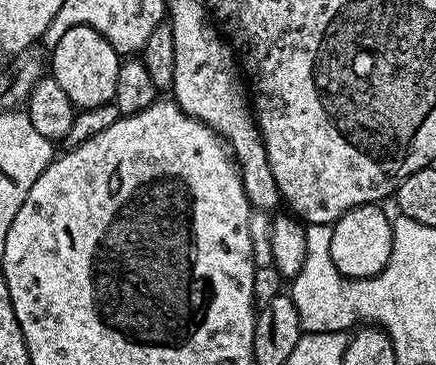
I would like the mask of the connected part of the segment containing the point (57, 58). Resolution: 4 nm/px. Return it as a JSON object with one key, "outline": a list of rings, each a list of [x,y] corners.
{"outline":[[[86,24],[68,29],[58,44],[51,48],[50,56],[52,56],[50,76],[62,86],[66,97],[77,109],[98,107],[115,101],[122,56],[98,30]]]}

